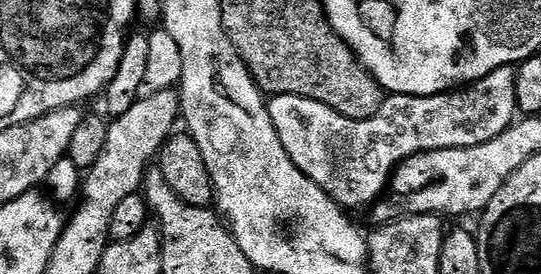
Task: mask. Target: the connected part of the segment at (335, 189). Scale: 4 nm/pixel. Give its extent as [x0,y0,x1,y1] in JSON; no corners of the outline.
[268,67,518,210]

